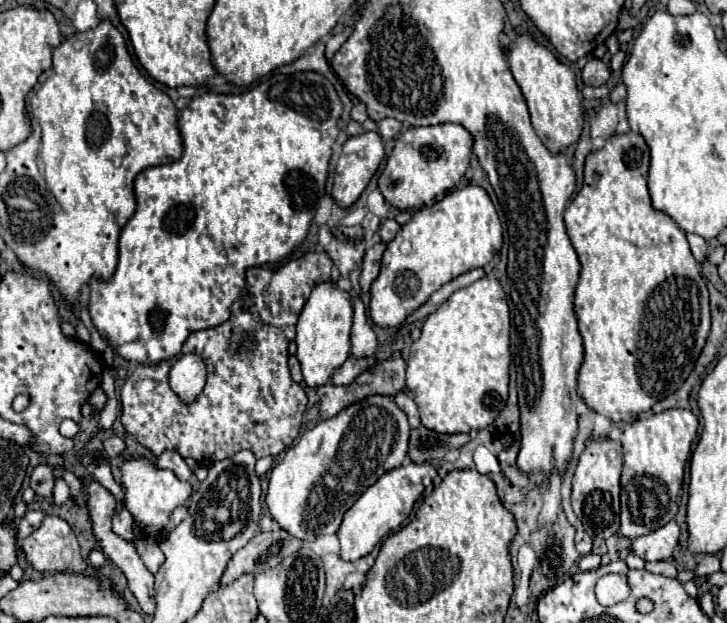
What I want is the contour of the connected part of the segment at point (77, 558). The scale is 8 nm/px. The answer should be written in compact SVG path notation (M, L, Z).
M45 516L41 526L23 540L21 550L25 554L25 560L37 572L69 572L69 574L81 574L81 576L93 574L93 572L89 572L89 566L81 556L81 548L79 548L79 542L77 542L73 530L59 516Z

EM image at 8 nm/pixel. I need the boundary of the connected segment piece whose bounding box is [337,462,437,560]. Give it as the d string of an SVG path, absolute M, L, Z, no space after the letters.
M409 462L407 466L399 466L399 468L389 470L387 474L383 474L345 512L343 522L337 530L337 538L341 542L339 556L343 560L359 560L359 558L367 556L381 542L381 538L385 538L389 532L393 532L397 526L401 526L409 518L417 498L425 490L423 480L433 480L435 474L437 474L437 466L429 464L429 462L425 462L423 466L419 466L415 462Z

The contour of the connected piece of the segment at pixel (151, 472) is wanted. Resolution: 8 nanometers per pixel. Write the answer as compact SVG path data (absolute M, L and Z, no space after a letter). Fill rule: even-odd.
M145 458L127 460L121 468L121 474L125 486L125 508L131 512L137 528L145 534L145 538L153 544L159 544L171 512L177 506L183 506L191 496L191 484L177 480L175 474L171 474L169 470L159 470Z

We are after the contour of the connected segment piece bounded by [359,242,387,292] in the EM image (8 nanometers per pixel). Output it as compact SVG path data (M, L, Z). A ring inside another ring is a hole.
M377 242L373 244L365 256L363 256L363 264L361 264L361 274L359 274L359 286L363 292L369 292L371 282L377 278L379 268L381 268L381 256L385 252L385 242Z

